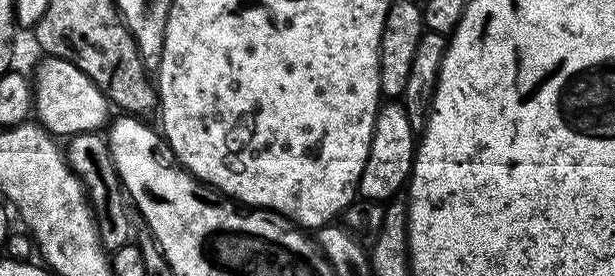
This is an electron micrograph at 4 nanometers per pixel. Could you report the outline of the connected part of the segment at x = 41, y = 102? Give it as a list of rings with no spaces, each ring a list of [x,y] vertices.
[[[49,56],[40,60],[32,74],[33,108],[37,122],[51,135],[62,139],[101,130],[112,113],[110,102],[101,89],[69,60]]]

